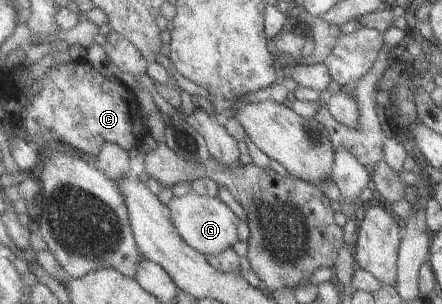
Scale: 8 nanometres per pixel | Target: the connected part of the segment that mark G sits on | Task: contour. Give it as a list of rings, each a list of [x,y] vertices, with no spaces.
[[[189,191],[181,197],[173,195],[166,207],[169,209],[171,223],[179,237],[185,241],[186,245],[206,257],[233,248],[238,241],[237,222],[239,219],[218,197],[201,196]]]

